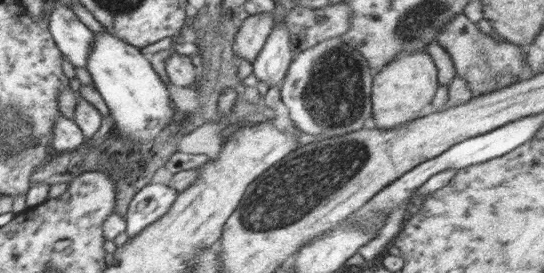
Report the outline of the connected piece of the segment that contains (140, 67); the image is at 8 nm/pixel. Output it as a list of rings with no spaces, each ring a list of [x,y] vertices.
[[[109,30],[95,32],[92,54],[88,57],[86,68],[94,87],[109,107],[114,122],[114,135],[144,143],[163,134],[173,114],[169,104],[170,92],[167,92],[159,72],[149,64],[139,48]]]

